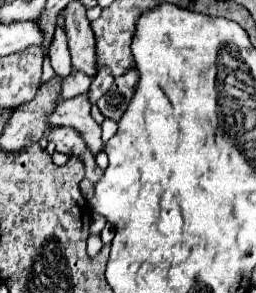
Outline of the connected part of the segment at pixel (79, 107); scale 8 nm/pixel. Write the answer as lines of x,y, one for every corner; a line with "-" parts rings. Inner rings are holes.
78,95
70,101
64,101
60,99
58,105
54,107
54,113
50,115
50,119
46,121
48,123
48,129
50,127
74,127
76,131
82,133
82,137
86,139
90,151
96,155
102,151
102,139
100,139
100,125
92,119
90,115
90,99
88,95

